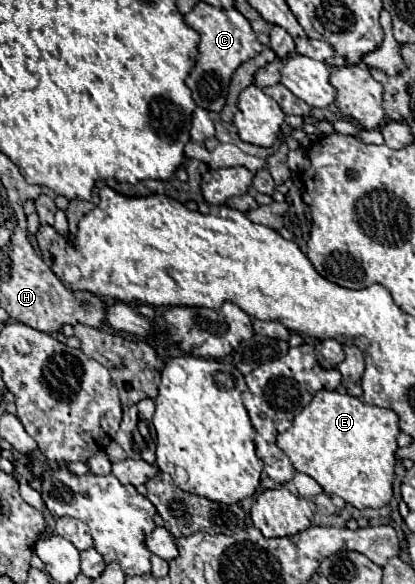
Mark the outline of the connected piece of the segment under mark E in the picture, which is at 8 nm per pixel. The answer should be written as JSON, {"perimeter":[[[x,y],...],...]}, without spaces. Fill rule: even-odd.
{"perimeter":[[[319,391],[313,401],[293,419],[293,425],[277,437],[277,447],[287,453],[293,467],[311,475],[327,495],[339,495],[357,509],[383,507],[389,503],[393,491],[393,469],[399,435],[399,417],[391,409],[367,405],[357,397],[339,391]]]}

